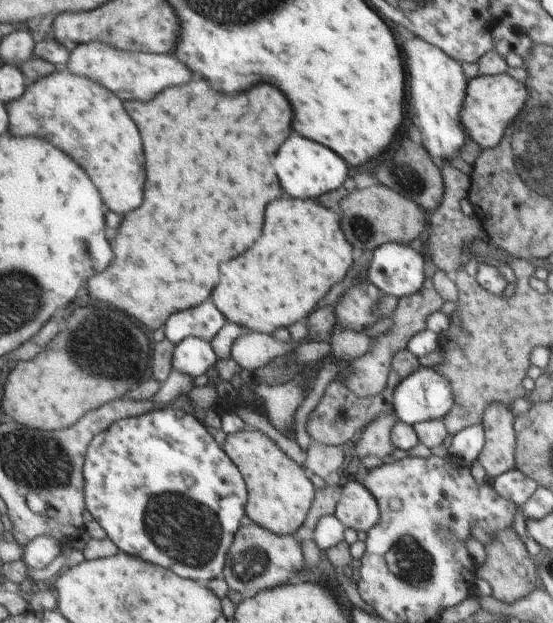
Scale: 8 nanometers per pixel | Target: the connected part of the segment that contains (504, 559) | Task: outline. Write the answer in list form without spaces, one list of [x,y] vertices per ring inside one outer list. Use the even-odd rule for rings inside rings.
[[[512,526],[504,530],[490,531],[491,541],[484,544],[486,560],[476,564],[477,578],[486,580],[492,589],[492,595],[498,602],[518,602],[536,589],[537,569],[533,557],[526,550],[525,540],[520,539]]]

